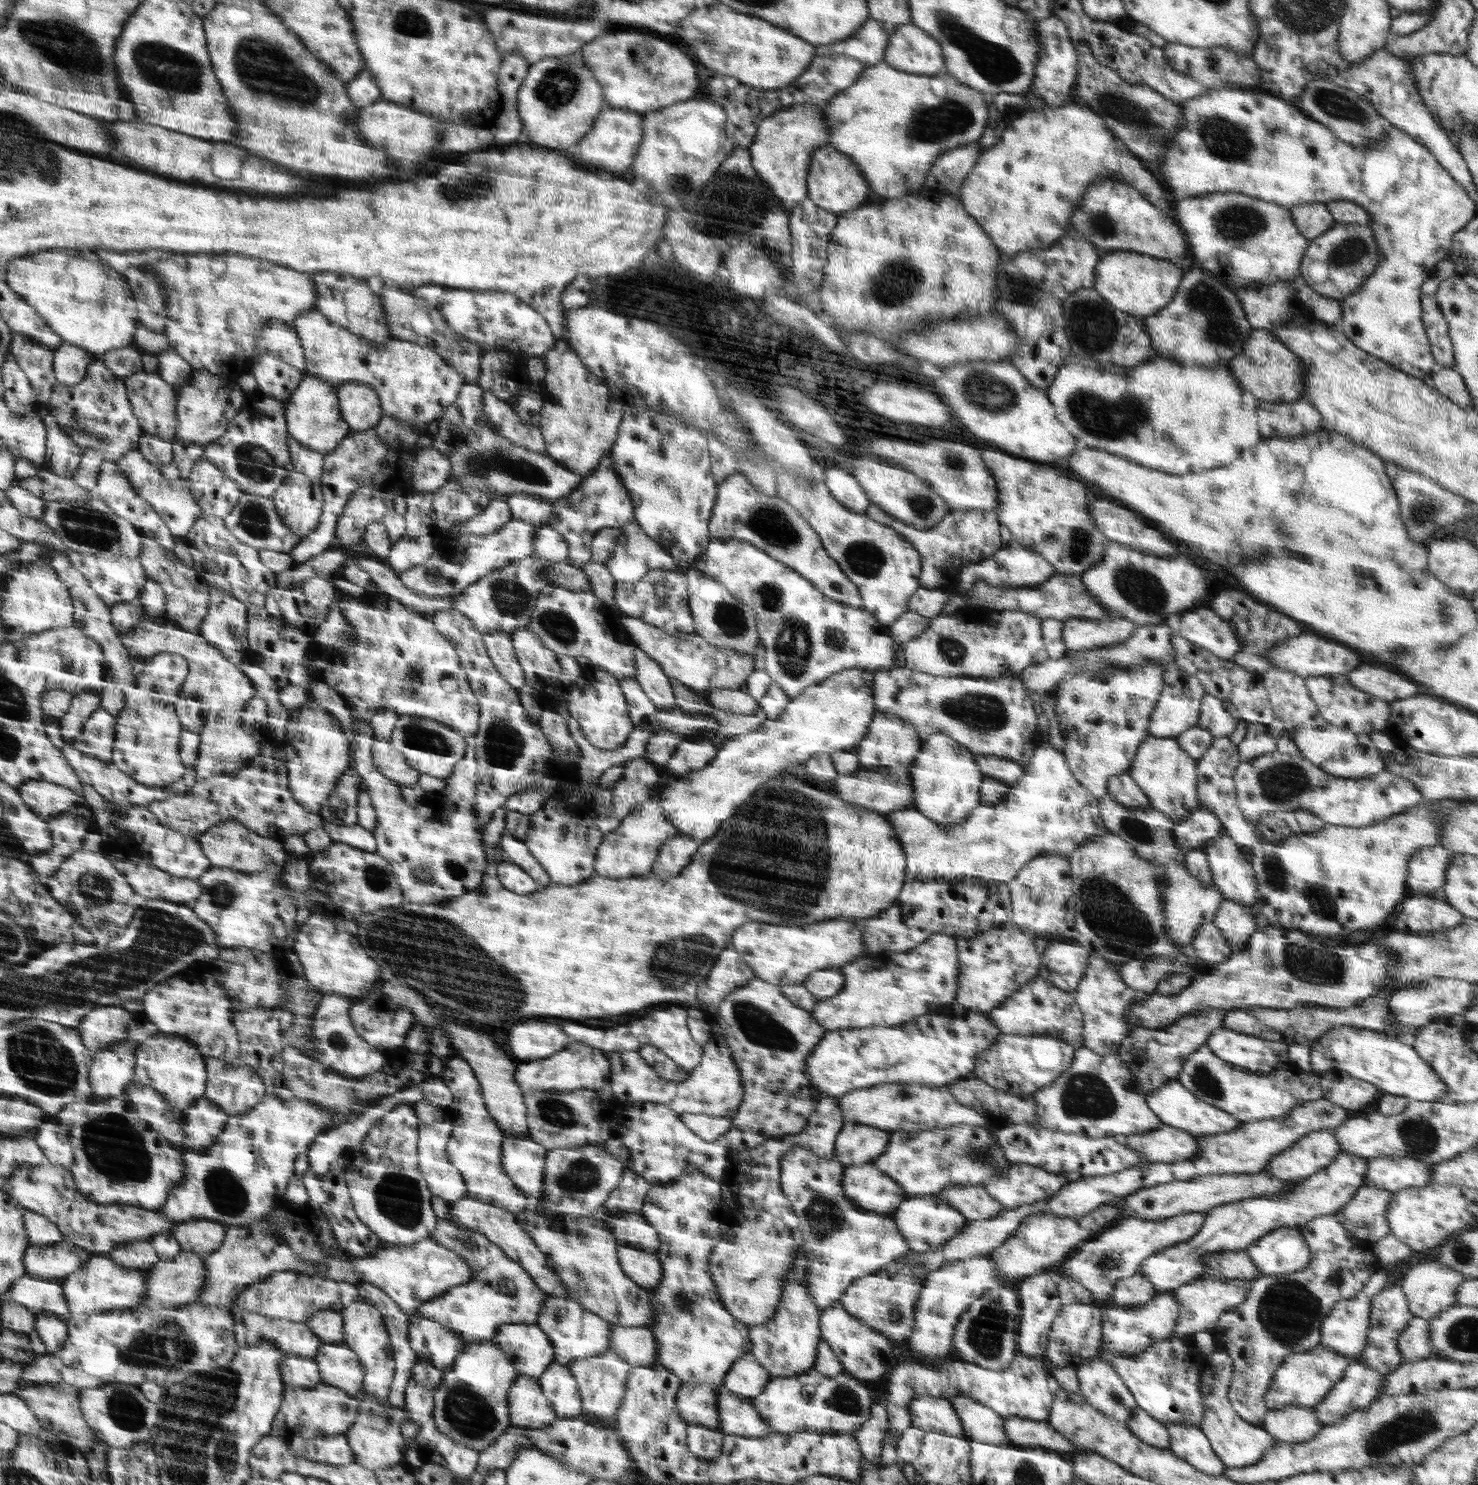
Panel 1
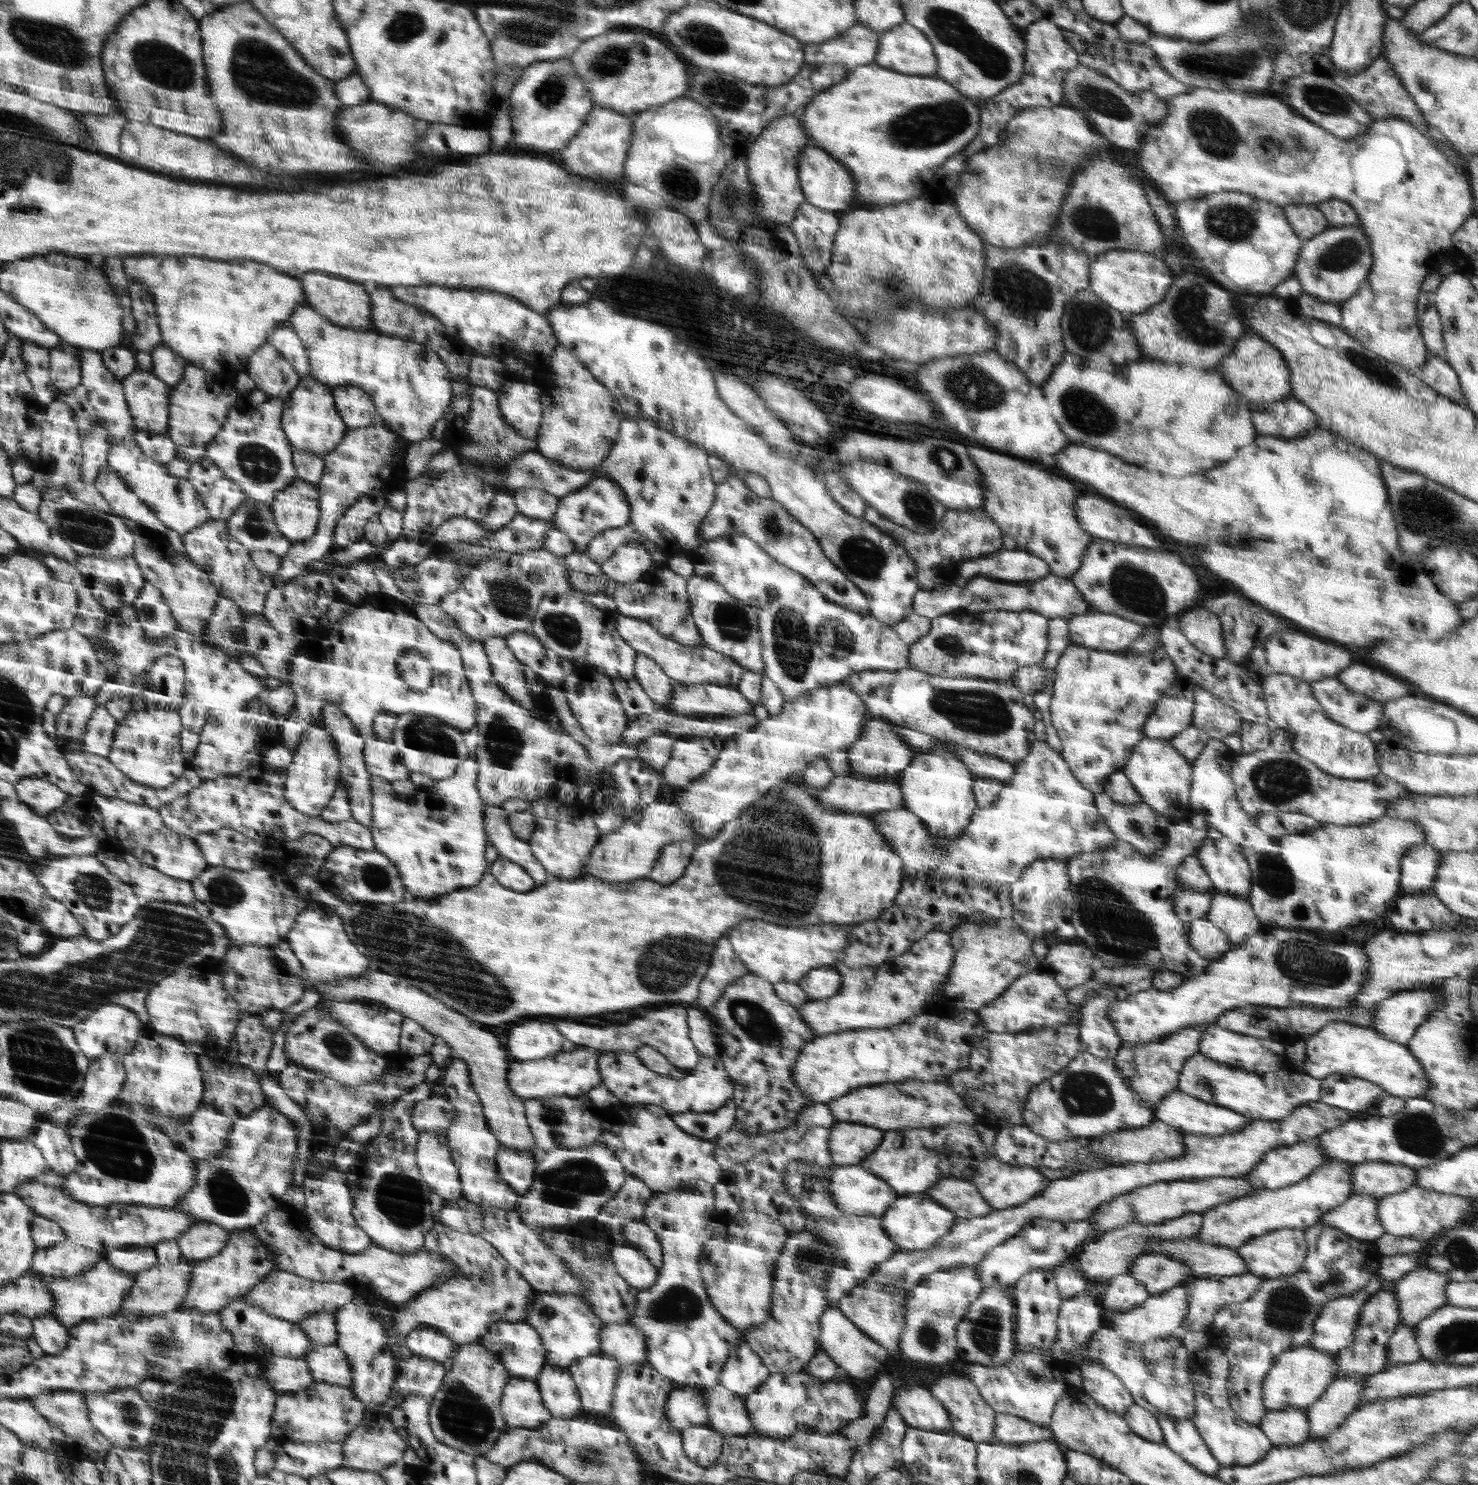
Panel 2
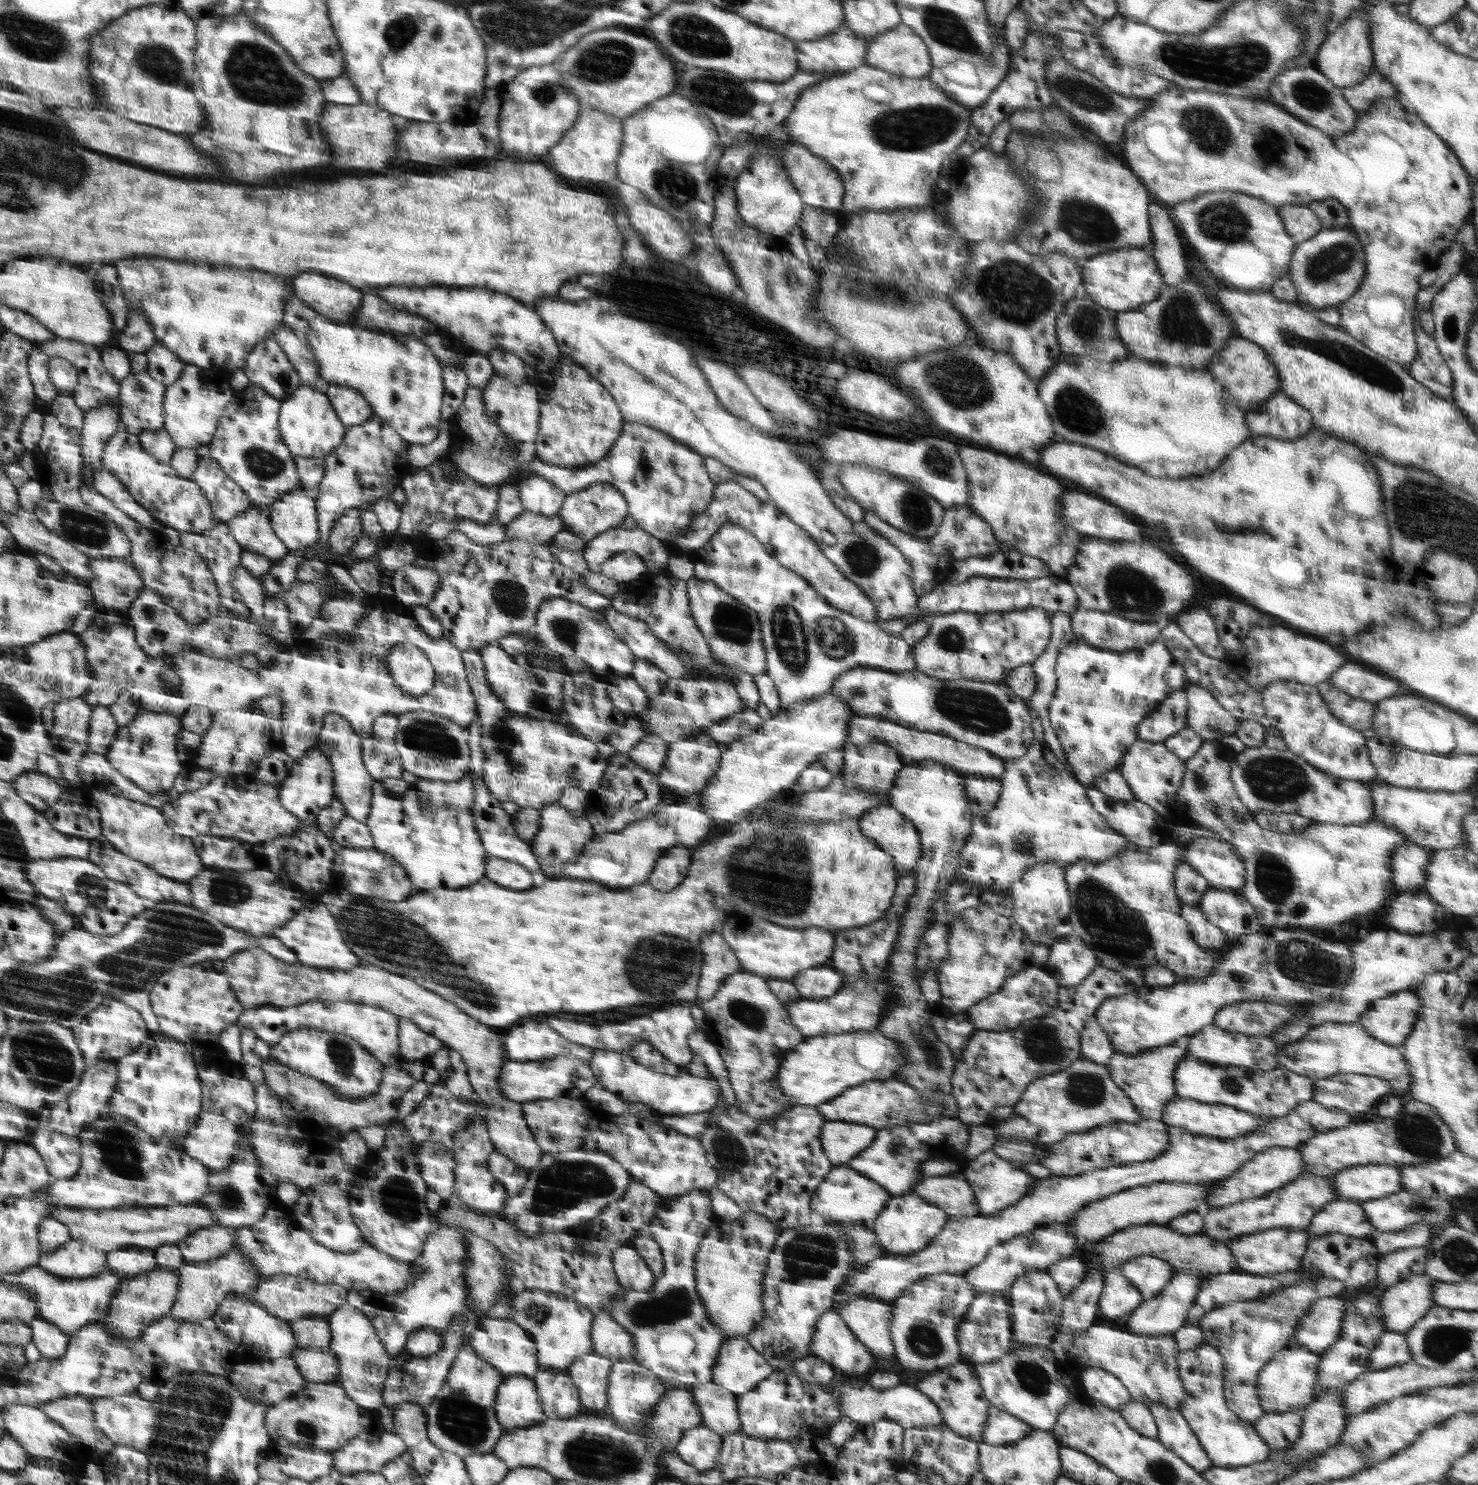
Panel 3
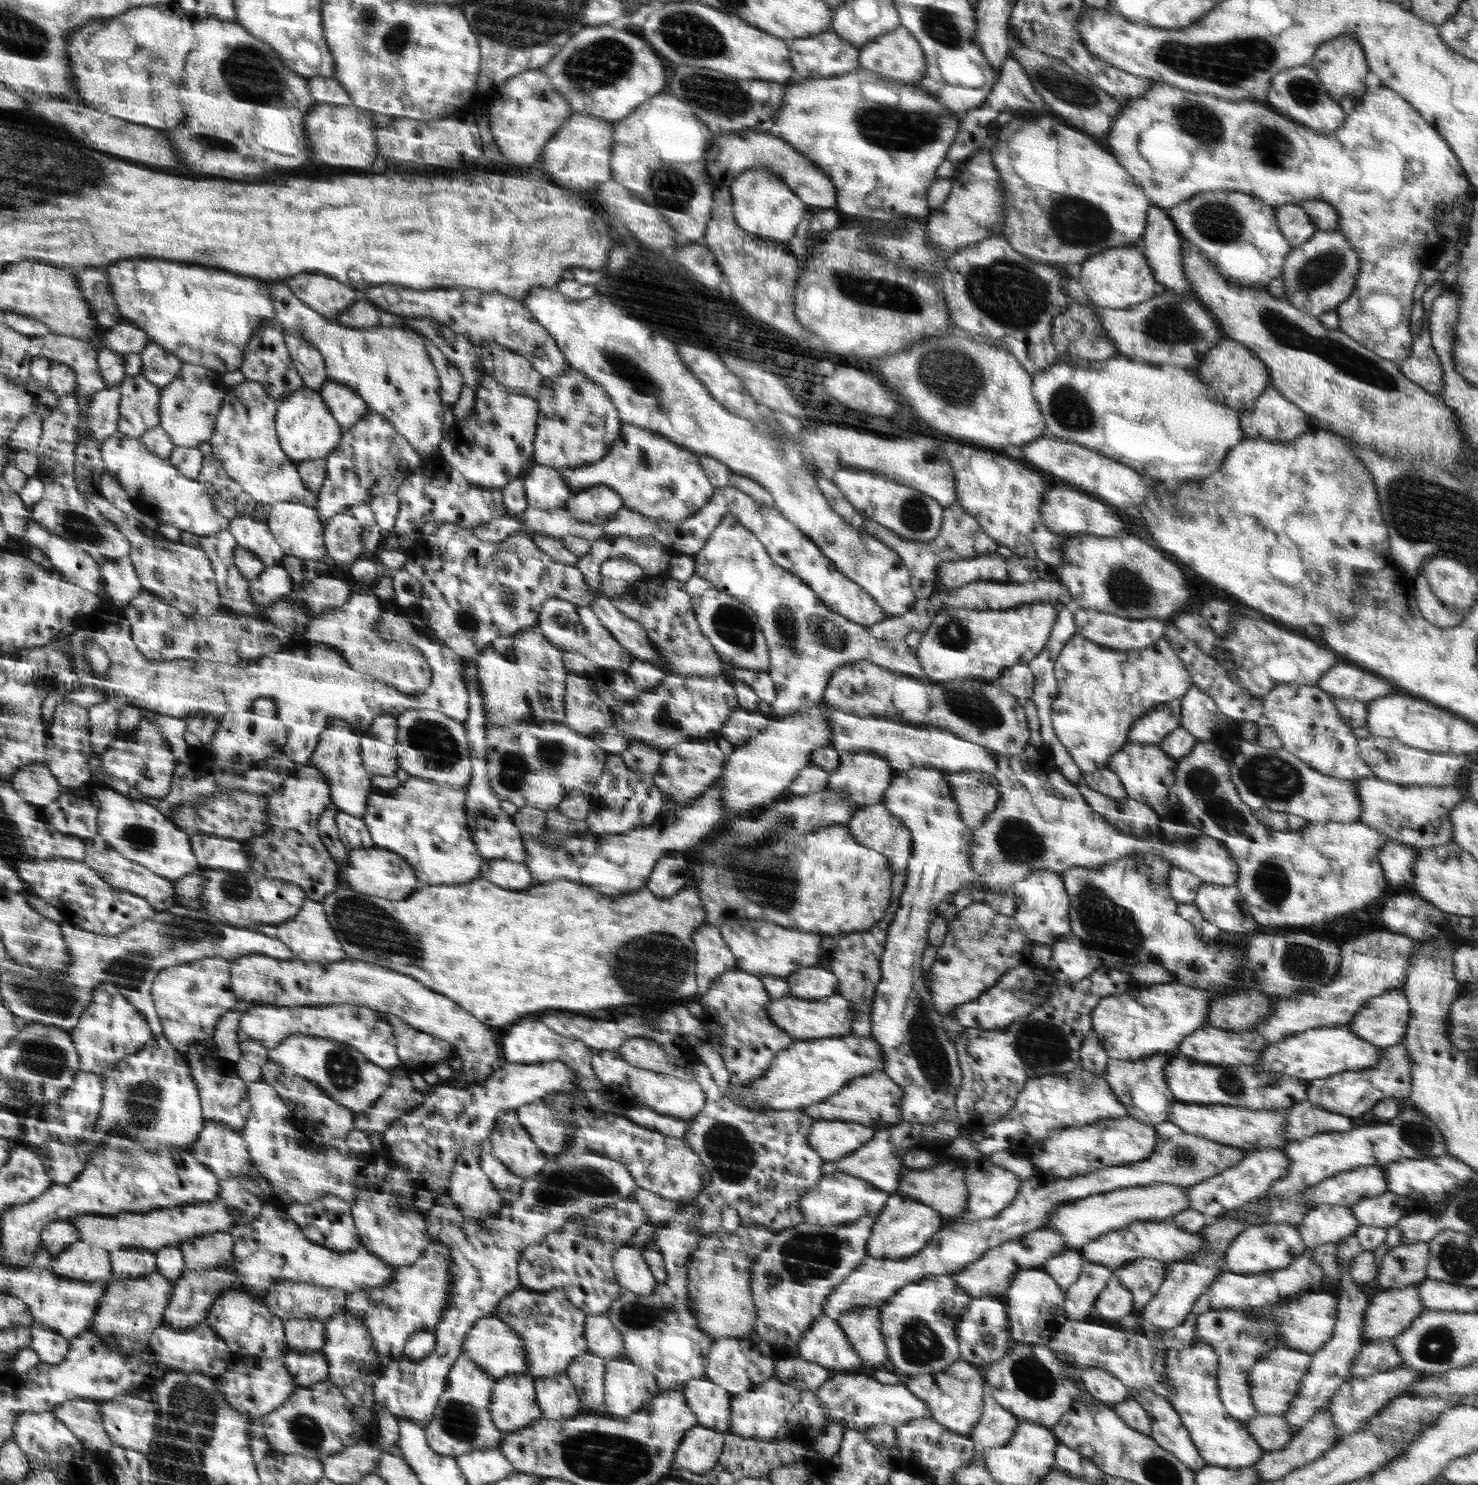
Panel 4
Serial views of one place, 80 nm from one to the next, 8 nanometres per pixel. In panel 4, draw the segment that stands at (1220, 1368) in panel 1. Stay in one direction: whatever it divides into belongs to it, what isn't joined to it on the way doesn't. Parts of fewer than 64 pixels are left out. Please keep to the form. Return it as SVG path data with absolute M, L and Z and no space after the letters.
M1198 1342L1190 1348L1180 1350L1176 1348L1168 1349L1165 1358L1165 1375L1173 1389L1167 1399L1172 1408L1180 1415L1181 1423L1190 1433L1192 1442L1196 1445L1206 1465L1224 1468L1250 1467L1261 1459L1264 1450L1252 1438L1244 1421L1236 1420L1226 1412L1222 1401L1219 1399L1217 1385L1218 1365L1219 1356L1214 1352L1214 1349L1205 1343Z

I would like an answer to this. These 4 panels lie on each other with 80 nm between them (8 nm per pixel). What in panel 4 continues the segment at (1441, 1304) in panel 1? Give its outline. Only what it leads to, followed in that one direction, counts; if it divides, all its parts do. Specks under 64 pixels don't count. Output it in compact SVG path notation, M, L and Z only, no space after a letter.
M1419 1284L1404 1288L1386 1289L1369 1300L1364 1313L1366 1341L1392 1339L1401 1334L1424 1310L1419 1297Z

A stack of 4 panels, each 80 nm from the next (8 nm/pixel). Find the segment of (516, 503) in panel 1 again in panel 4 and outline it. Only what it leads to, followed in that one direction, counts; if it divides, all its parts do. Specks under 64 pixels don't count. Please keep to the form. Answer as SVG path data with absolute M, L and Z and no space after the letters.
M538 464L531 467L525 474L524 483L528 506L544 510L564 507L572 492L561 478L556 467Z

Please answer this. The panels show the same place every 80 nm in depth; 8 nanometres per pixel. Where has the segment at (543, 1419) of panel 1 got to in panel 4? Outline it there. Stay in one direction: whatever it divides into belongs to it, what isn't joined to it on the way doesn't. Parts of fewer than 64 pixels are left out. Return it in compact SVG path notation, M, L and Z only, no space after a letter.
M514 1374L497 1379L492 1389L489 1411L494 1426L501 1432L501 1440L510 1432L538 1422L543 1411L539 1407L538 1391L533 1377L528 1374Z

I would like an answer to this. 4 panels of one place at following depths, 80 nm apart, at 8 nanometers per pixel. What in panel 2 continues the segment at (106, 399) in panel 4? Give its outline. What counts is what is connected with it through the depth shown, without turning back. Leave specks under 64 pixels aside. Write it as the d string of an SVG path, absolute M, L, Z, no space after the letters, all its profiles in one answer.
M96 425L90 429L89 435L84 440L83 480L93 485L96 484L96 477L101 473L101 468L107 464L109 451L107 434L104 425Z

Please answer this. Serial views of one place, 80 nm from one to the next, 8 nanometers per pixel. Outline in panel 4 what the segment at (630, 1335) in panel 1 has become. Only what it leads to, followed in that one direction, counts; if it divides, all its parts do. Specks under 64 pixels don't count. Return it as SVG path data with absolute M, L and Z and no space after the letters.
M588 1314L586 1338L589 1352L608 1360L625 1356L625 1338L616 1330L607 1314Z

